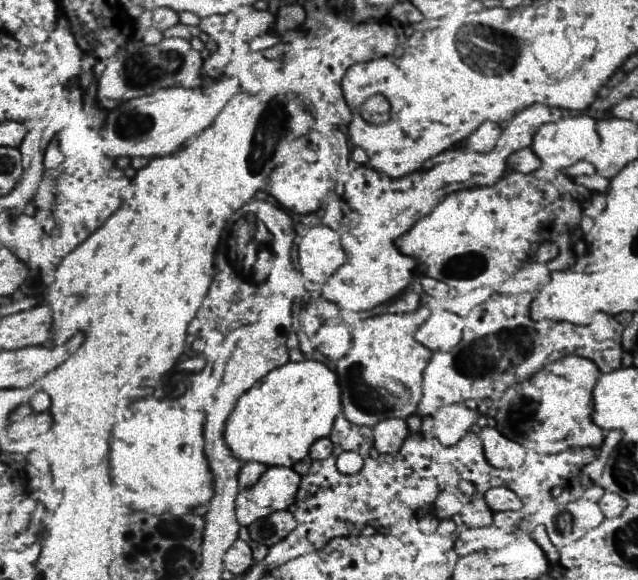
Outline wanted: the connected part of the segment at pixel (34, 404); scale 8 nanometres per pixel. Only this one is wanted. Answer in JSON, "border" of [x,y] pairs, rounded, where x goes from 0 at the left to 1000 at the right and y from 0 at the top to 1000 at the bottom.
{"border":[[[55,674],[45,688],[45,698],[55,712],[67,712],[77,705],[77,681],[71,674]]]}

